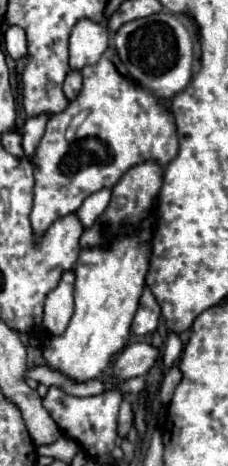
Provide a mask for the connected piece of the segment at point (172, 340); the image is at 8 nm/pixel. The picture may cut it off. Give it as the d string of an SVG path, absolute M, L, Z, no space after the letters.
M168 331L168 337L166 337L166 343L164 343L164 353L162 353L162 361L166 367L172 367L176 363L176 359L180 357L182 353L182 341L176 333Z

